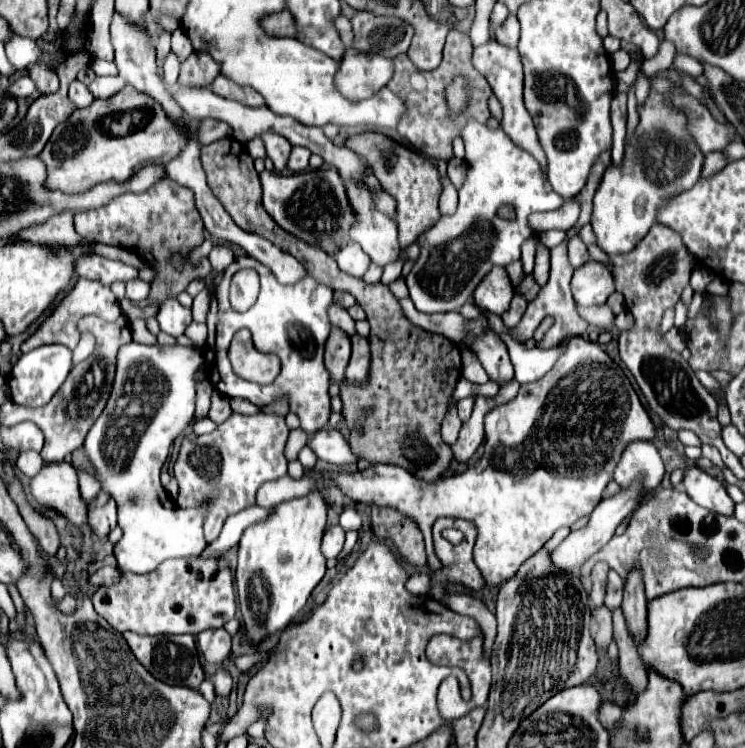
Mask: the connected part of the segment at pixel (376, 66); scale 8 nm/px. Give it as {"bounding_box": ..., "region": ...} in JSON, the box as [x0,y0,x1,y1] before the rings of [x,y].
{"bounding_box":[338,48,394,100],"region":[[[348,48],[338,70],[338,90],[350,100],[362,100],[384,88],[394,76],[394,58]]]}

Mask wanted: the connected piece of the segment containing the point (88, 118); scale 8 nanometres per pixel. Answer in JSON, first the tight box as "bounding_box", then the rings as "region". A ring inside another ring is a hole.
{"bounding_box":[40,86,198,192],"region":[[[130,86],[110,98],[96,98],[88,108],[74,110],[66,122],[54,128],[40,154],[48,168],[46,184],[62,192],[84,192],[106,180],[124,182],[136,168],[168,164],[176,158],[190,140],[190,128],[196,130],[198,124],[170,118],[152,96]]]}

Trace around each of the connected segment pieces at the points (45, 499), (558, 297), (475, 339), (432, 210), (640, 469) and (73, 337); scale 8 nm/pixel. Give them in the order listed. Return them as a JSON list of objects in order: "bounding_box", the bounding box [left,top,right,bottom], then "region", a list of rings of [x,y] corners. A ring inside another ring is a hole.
[{"bounding_box":[30,462,86,526],"region":[[[70,462],[44,464],[30,480],[30,494],[42,510],[52,510],[74,526],[86,524],[86,504],[82,504],[78,476]]]},{"bounding_box":[514,242,588,350],"region":[[[562,242],[560,246],[552,248],[552,268],[550,268],[550,280],[548,280],[548,284],[540,290],[538,298],[528,304],[528,308],[526,308],[526,312],[524,312],[522,320],[520,320],[520,324],[514,328],[514,332],[516,332],[518,336],[532,336],[534,330],[540,326],[542,318],[548,316],[548,314],[554,316],[556,322],[554,322],[554,326],[546,332],[544,340],[536,344],[538,348],[546,348],[546,350],[548,350],[548,348],[554,348],[554,346],[556,346],[564,336],[568,336],[568,334],[584,336],[584,332],[588,330],[588,322],[586,322],[584,318],[580,318],[580,314],[578,314],[578,310],[576,310],[576,304],[574,304],[574,298],[572,298],[572,292],[570,292],[570,278],[572,278],[572,272],[574,272],[574,270],[570,268],[570,262],[568,262],[568,256],[566,256],[566,242]]]},{"bounding_box":[464,332,514,386],"region":[[[486,332],[482,336],[468,336],[464,338],[464,342],[480,358],[480,364],[488,372],[490,380],[494,380],[498,386],[514,378],[514,366],[510,362],[508,348],[494,332]]]},{"bounding_box":[346,132,442,248],"region":[[[370,132],[348,138],[346,146],[352,148],[362,158],[366,158],[370,168],[374,168],[374,176],[380,180],[384,192],[394,196],[398,242],[400,242],[400,248],[410,246],[418,238],[418,234],[422,234],[426,228],[430,228],[430,224],[434,224],[434,220],[438,220],[438,216],[440,216],[438,196],[442,192],[442,186],[440,186],[440,176],[438,176],[436,166],[428,158],[416,154],[414,150],[410,150],[386,136],[378,136],[378,134],[370,134]]]},{"bounding_box":[614,440,664,494],"region":[[[634,440],[630,442],[614,470],[614,480],[624,488],[634,480],[638,474],[644,476],[644,494],[656,490],[664,476],[664,464],[656,446],[648,440]]]},{"bounding_box":[22,280,120,352],"region":[[[78,280],[76,286],[72,288],[72,292],[68,292],[64,296],[64,300],[56,306],[56,310],[52,312],[52,316],[22,344],[22,352],[30,352],[38,346],[44,346],[44,344],[64,344],[68,346],[70,350],[74,350],[78,346],[78,340],[80,340],[80,332],[78,332],[78,320],[88,316],[88,314],[94,314],[102,320],[118,320],[120,318],[120,310],[118,310],[118,302],[112,294],[112,290],[104,284],[98,284],[96,280]]]}]

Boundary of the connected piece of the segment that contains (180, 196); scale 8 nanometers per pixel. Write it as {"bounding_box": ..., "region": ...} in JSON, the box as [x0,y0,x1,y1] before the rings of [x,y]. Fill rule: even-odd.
{"bounding_box":[74,178,212,306],"region":[[[168,178],[160,180],[158,184],[154,184],[142,194],[132,194],[132,192],[120,194],[118,198],[114,198],[102,208],[90,212],[78,212],[74,216],[74,228],[80,236],[88,240],[140,250],[136,254],[140,254],[152,268],[158,270],[148,300],[136,302],[138,306],[146,306],[152,300],[162,302],[166,298],[176,298],[182,290],[186,290],[186,286],[194,278],[204,278],[212,270],[206,258],[196,268],[192,268],[186,260],[186,254],[204,242],[204,226],[202,226],[202,218],[198,216],[198,210],[194,208],[194,194],[188,188],[174,184]],[[174,252],[182,252],[184,256],[182,272],[176,272],[174,266],[168,262]]]}

